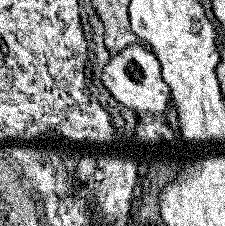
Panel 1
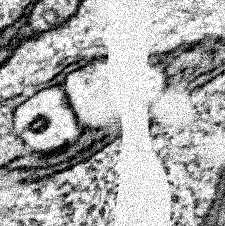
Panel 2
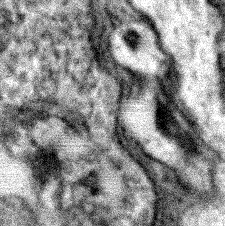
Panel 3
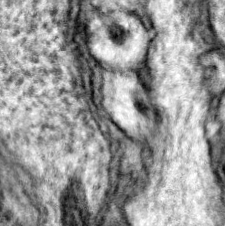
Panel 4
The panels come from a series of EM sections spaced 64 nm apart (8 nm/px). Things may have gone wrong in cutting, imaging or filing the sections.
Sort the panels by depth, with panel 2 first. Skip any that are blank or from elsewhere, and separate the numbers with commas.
2, 4, 1, 3

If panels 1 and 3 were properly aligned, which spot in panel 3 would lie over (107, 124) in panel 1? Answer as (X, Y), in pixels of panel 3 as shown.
(106, 93)

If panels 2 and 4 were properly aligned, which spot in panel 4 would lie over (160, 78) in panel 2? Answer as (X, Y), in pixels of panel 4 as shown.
(123, 121)

